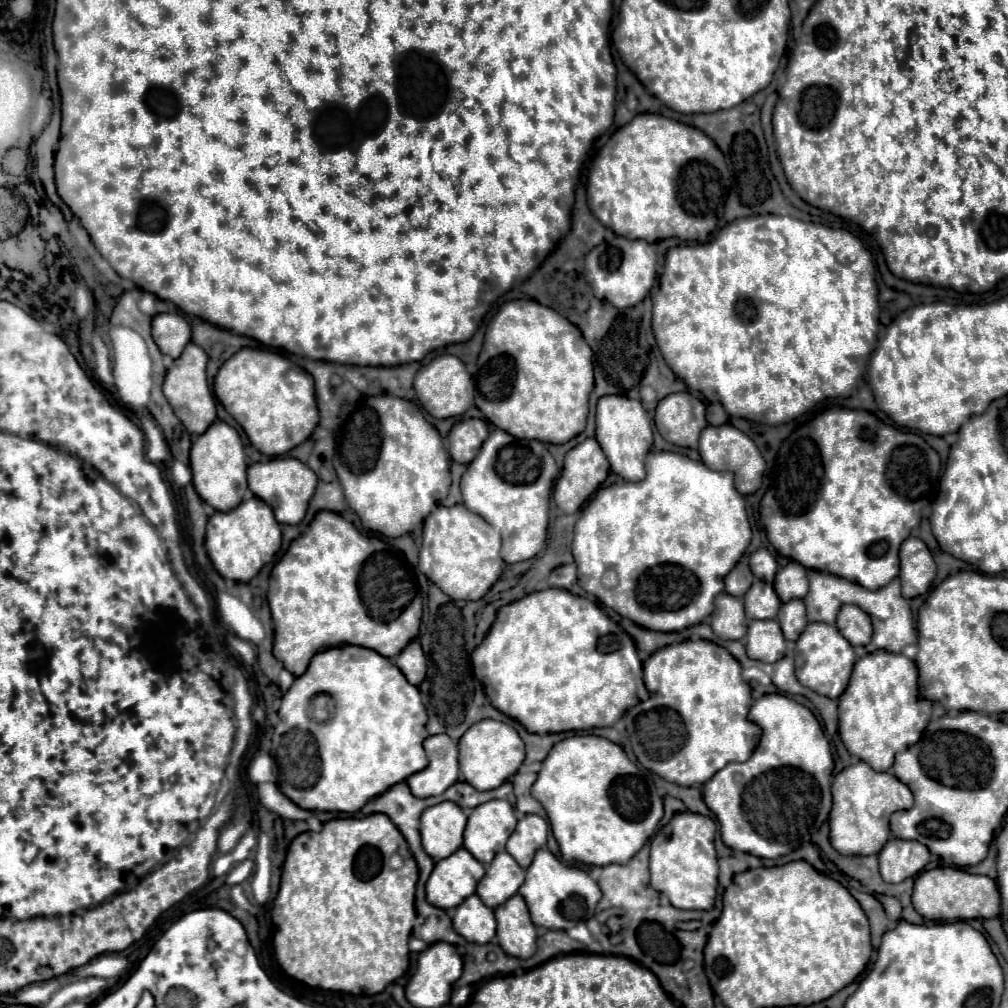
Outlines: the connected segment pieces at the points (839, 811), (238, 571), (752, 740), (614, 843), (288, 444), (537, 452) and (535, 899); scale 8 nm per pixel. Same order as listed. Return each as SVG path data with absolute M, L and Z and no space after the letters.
M857 762L841 770L835 776L831 790L831 844L841 854L877 854L889 840L889 816L897 810L913 806L913 794L901 780L897 780L891 772L875 772L865 762Z
M249 498L233 508L231 512L215 512L207 522L205 538L207 554L215 570L229 580L249 582L267 562L273 560L275 552L281 548L281 524L275 520L271 508L259 498Z
M683 640L679 644L669 644L653 652L643 663L643 679L651 694L651 702L641 706L641 712L637 714L633 726L641 748L637 758L645 768L679 786L693 786L707 782L727 762L743 762L751 756L761 736L761 728L755 722L747 720L747 712L753 702L751 686L743 680L741 666L729 654L729 650L709 640Z
M591 734L569 736L549 750L549 756L543 760L539 778L531 786L531 796L535 796L545 808L553 836L561 848L562 859L580 865L607 866L613 862L629 862L653 836L663 816L663 800L657 794L651 774L635 766L619 744Z
M241 348L217 372L215 396L239 422L251 444L265 456L281 456L313 434L319 422L314 381L285 356L261 348Z
M493 428L483 442L479 456L467 466L461 478L463 504L501 532L501 558L507 564L523 562L543 550L549 522L549 496L559 468L539 440L519 440Z
M541 848L525 872L527 880L523 882L523 888L519 888L519 894L527 900L527 908L531 912L531 920L535 920L535 926L549 930L569 930L577 922L593 918L595 906L599 904L603 892L585 870L565 864L549 848Z

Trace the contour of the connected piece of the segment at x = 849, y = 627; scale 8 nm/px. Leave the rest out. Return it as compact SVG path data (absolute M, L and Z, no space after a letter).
M845 604L837 616L837 628L851 646L867 646L873 634L871 618L853 604Z

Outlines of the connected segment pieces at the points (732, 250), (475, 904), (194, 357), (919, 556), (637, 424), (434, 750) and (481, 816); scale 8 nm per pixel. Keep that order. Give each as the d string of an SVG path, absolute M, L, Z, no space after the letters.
M775 214L737 218L731 224L727 224L723 230L719 230L719 234L709 242L669 248L665 258L665 270L659 280L659 292L653 298L653 334L667 366L691 390L701 392L709 402L719 400L729 416L775 426L801 416L823 398L849 396L851 390L855 389L863 368L869 362L869 354L877 342L880 313L877 295L871 254L861 244L861 240L851 232L835 230L823 224L803 222L791 216L775 216Z
M477 894L469 896L463 904L457 906L452 918L455 932L459 932L467 942L487 944L495 938L495 916Z
M189 342L187 348L183 350L183 354L179 356L179 360L175 360L175 364L167 370L167 376L163 382L163 394L167 396L171 408L175 410L175 416L179 416L179 420L191 434L203 434L217 418L215 400L213 400L209 384L207 384L205 368L207 368L205 350L199 348L197 344Z
M911 536L901 544L901 592L905 598L915 598L929 592L935 578L935 562L923 540Z
M603 396L596 406L595 438L599 440L611 470L623 480L643 480L645 478L645 456L653 444L651 422L639 400L627 396Z
M435 734L425 738L423 748L427 750L429 764L421 772L409 776L407 784L417 798L439 796L459 778L457 744L447 734Z
M489 800L479 804L467 820L463 846L481 864L489 864L497 852L505 850L515 824L525 815L516 809L516 803L511 804L507 800Z

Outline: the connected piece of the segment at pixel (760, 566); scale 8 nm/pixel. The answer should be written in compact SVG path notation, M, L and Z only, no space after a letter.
M767 548L755 550L755 552L749 556L749 566L751 566L751 572L753 572L759 580L763 580L763 582L767 582L767 584L773 582L775 572L777 572L777 562L775 562L773 554L771 554Z

